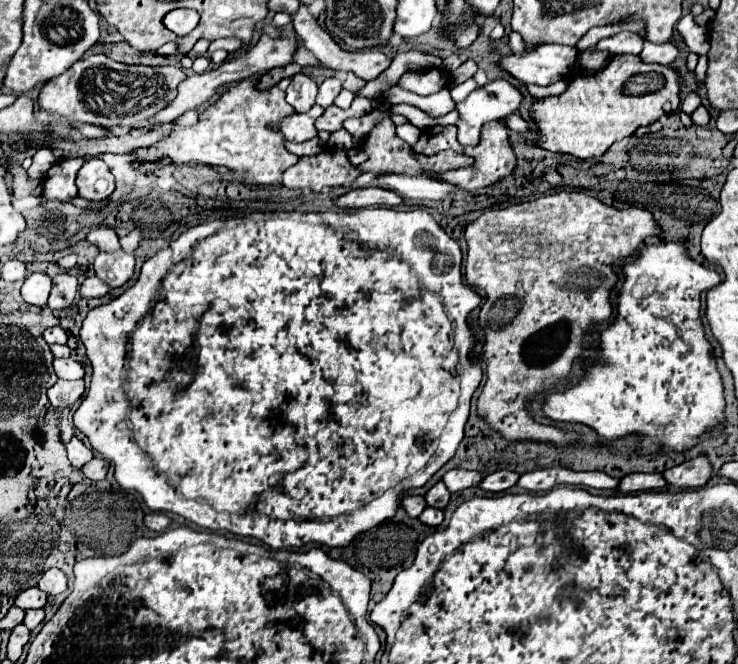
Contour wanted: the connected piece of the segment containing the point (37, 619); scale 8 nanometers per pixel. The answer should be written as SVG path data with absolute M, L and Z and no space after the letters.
M29 609L29 611L25 611L25 619L23 619L23 623L25 623L27 629L33 631L33 629L43 621L43 617L45 617L43 609Z

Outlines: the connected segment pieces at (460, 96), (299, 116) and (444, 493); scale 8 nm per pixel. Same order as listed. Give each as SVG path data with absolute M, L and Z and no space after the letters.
M472 77L462 84L454 86L452 90L450 89L450 95L455 102L461 102L477 87L477 83Z
M315 104L311 111L307 113L295 113L293 117L285 119L281 125L281 133L287 137L287 141L293 143L303 143L307 139L317 137L317 129L315 129L315 121L317 117L323 115L324 109Z
M437 481L437 483L425 493L425 501L427 501L429 507L445 509L445 505L449 503L449 491L447 491L447 487L445 487L441 481Z

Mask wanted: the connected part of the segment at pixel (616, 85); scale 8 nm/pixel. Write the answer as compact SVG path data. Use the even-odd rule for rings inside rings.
M613 55L611 61L607 63L605 69L591 73L591 75L581 75L569 81L569 87L565 93L559 97L545 97L539 99L533 105L533 119L537 123L537 137L533 139L541 147L553 153L571 153L581 159L591 159L603 155L615 141L621 141L623 137L633 135L633 131L641 125L651 125L659 121L665 115L671 115L677 111L681 103L681 89L683 89L683 75L677 67L671 65L651 65L641 61L639 55L629 55L629 57L619 57ZM625 85L637 85L643 87L641 93L625 93Z

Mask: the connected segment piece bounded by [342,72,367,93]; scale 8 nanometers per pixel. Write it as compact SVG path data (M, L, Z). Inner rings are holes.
M349 72L347 74L347 78L342 84L342 87L344 89L350 90L354 93L358 92L361 88L365 86L367 82L358 78L355 74L352 72Z

